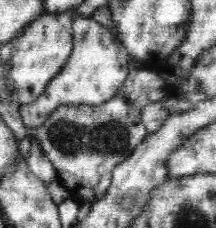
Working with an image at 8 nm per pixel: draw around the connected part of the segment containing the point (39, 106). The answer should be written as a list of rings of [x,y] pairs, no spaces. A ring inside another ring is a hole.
[[[92,16],[76,19],[72,22],[72,29],[74,41],[66,65],[50,80],[36,101],[19,107],[24,127],[30,133],[61,105],[98,105],[112,99],[128,77],[131,57],[108,27]]]

